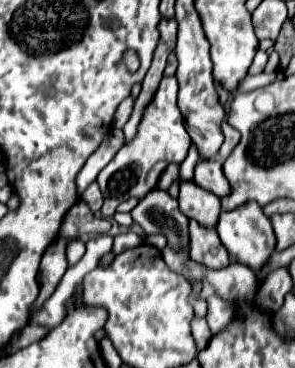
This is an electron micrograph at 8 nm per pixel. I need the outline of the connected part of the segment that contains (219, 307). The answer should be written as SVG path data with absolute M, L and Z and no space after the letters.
M210 295L210 297L206 299L206 303L208 303L206 321L208 321L208 325L210 325L210 331L212 331L212 333L218 333L220 329L224 329L224 327L232 321L234 311L232 311L222 299L218 299L216 295Z

